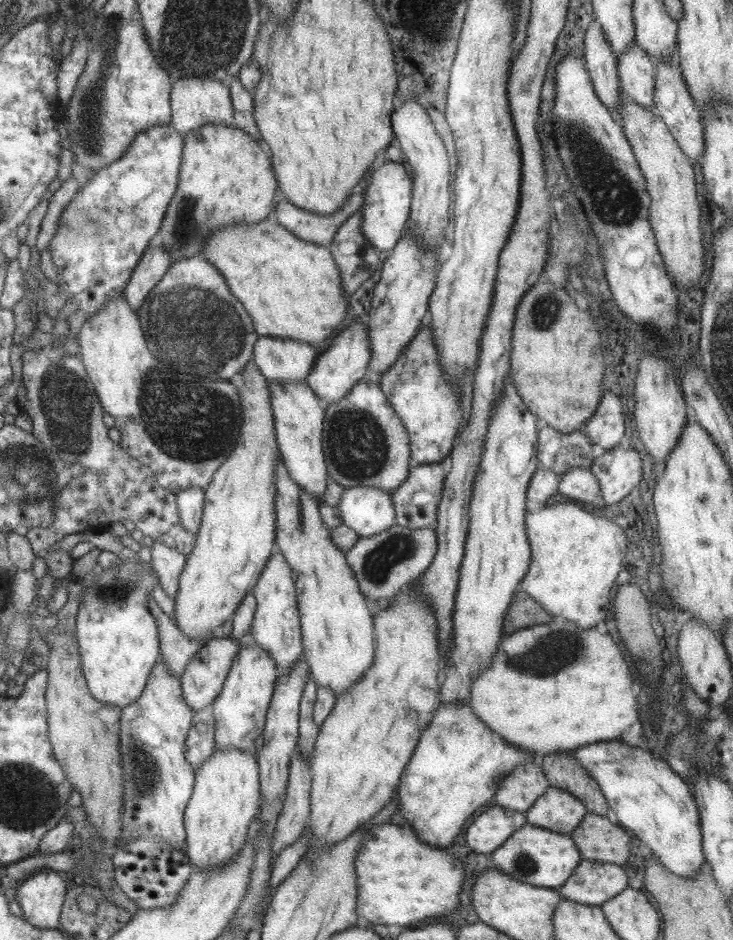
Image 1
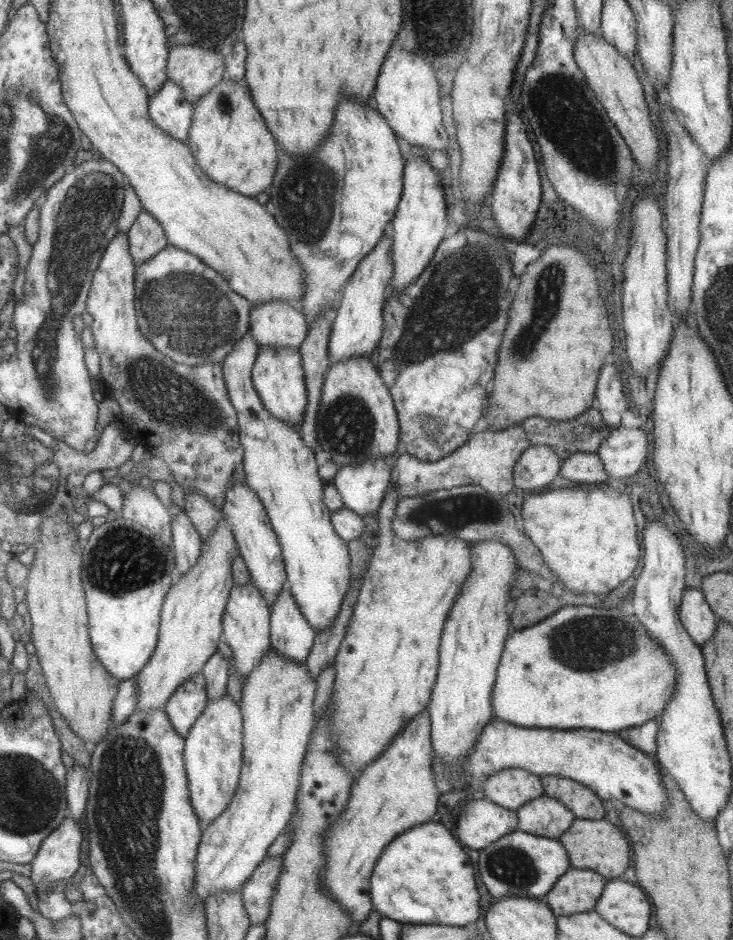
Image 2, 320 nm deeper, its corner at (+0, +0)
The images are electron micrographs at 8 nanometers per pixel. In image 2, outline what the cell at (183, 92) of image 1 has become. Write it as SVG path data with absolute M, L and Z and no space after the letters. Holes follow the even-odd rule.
M199 46L168 48L166 62L167 80L179 85L186 101L191 104L225 76L221 54L213 50L203 50Z

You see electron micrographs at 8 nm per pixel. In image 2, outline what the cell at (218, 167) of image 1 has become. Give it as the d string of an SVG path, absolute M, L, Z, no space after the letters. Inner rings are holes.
M223 78L194 102L186 143L199 168L217 184L253 198L271 184L279 146L267 131L244 79Z

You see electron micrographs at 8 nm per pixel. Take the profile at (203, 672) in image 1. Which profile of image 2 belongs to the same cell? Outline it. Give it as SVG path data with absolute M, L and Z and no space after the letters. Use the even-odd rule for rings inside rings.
M199 672L182 682L161 709L169 719L174 731L184 737L205 708L207 700L206 684Z

